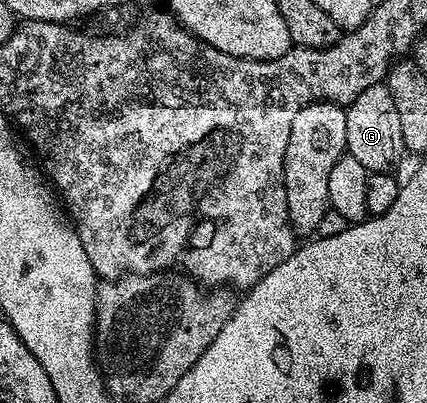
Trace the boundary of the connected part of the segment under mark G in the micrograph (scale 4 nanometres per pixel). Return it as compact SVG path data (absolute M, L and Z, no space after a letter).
M386 84L370 86L346 107L347 112L347 148L351 154L367 169L368 174L390 174L402 158L405 158L403 137L401 136L401 112L393 101L393 92Z

